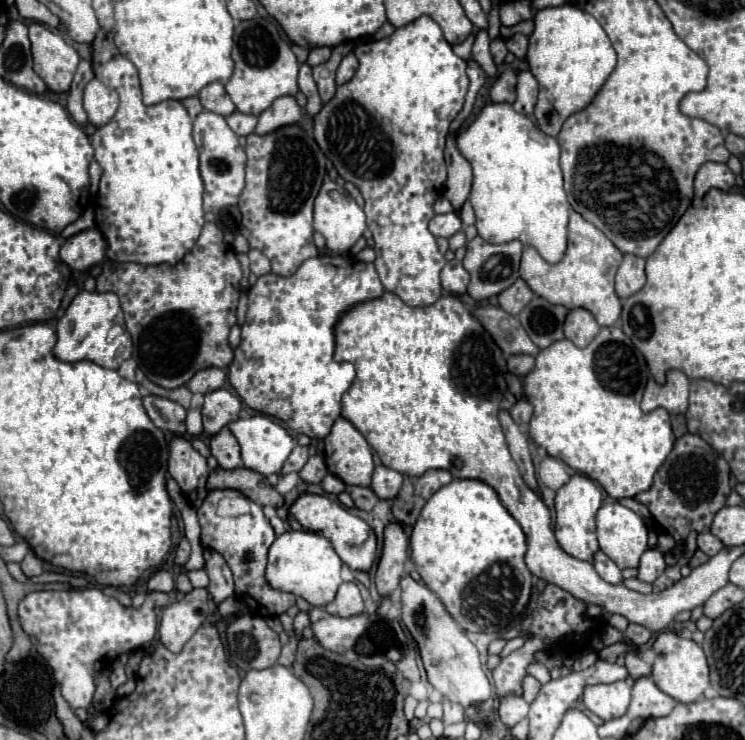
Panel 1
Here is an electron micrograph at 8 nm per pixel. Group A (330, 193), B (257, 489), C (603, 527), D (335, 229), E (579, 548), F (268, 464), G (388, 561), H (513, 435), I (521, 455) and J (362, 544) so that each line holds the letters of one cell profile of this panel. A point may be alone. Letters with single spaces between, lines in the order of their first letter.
A D
B
C
E
F
G
H I
J

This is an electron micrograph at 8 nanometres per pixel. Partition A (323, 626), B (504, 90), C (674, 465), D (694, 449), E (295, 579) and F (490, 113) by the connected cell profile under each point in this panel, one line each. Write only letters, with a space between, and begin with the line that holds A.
A
B
C D
E
F

